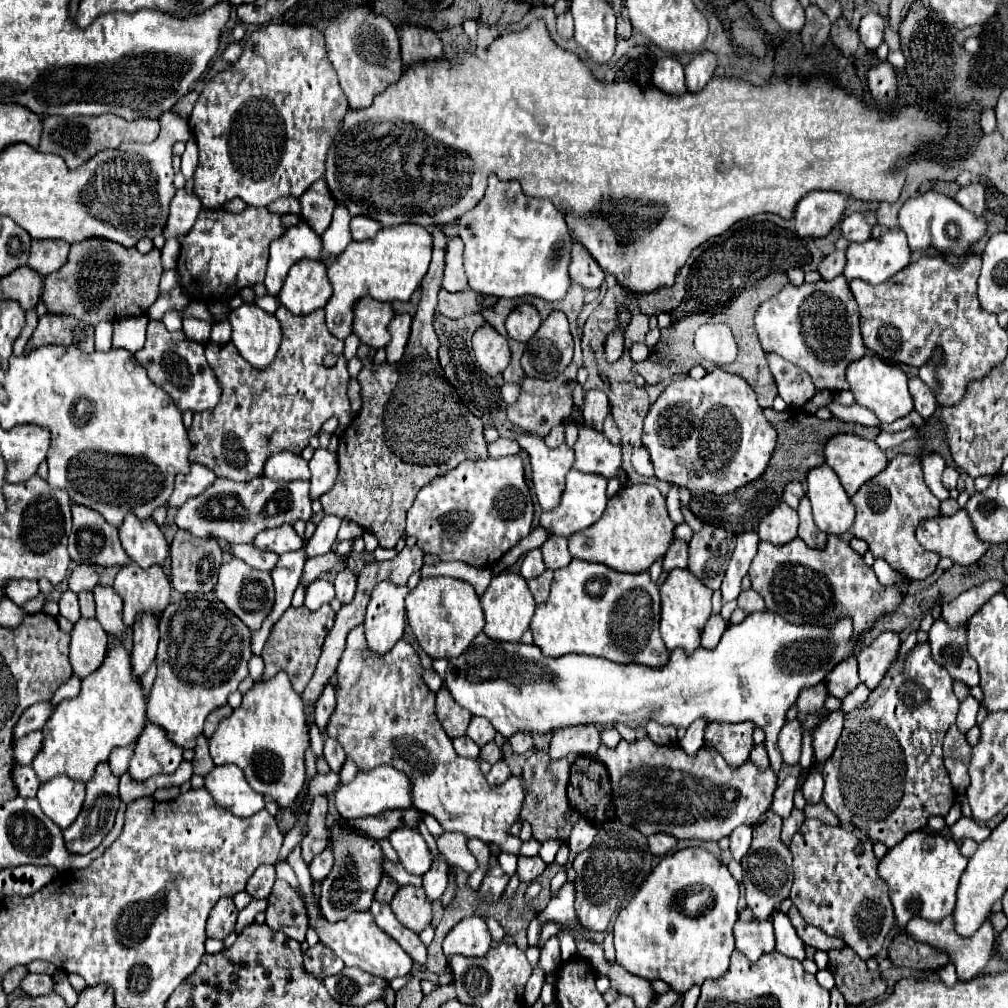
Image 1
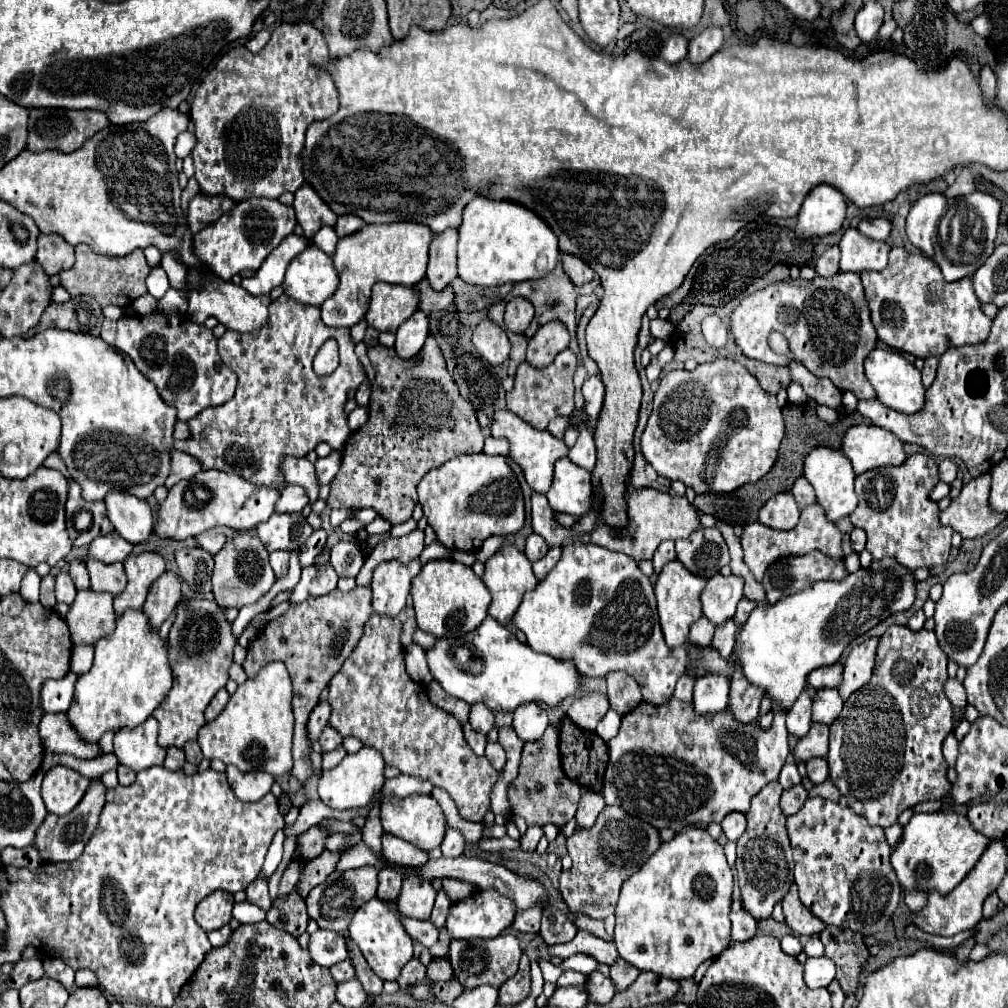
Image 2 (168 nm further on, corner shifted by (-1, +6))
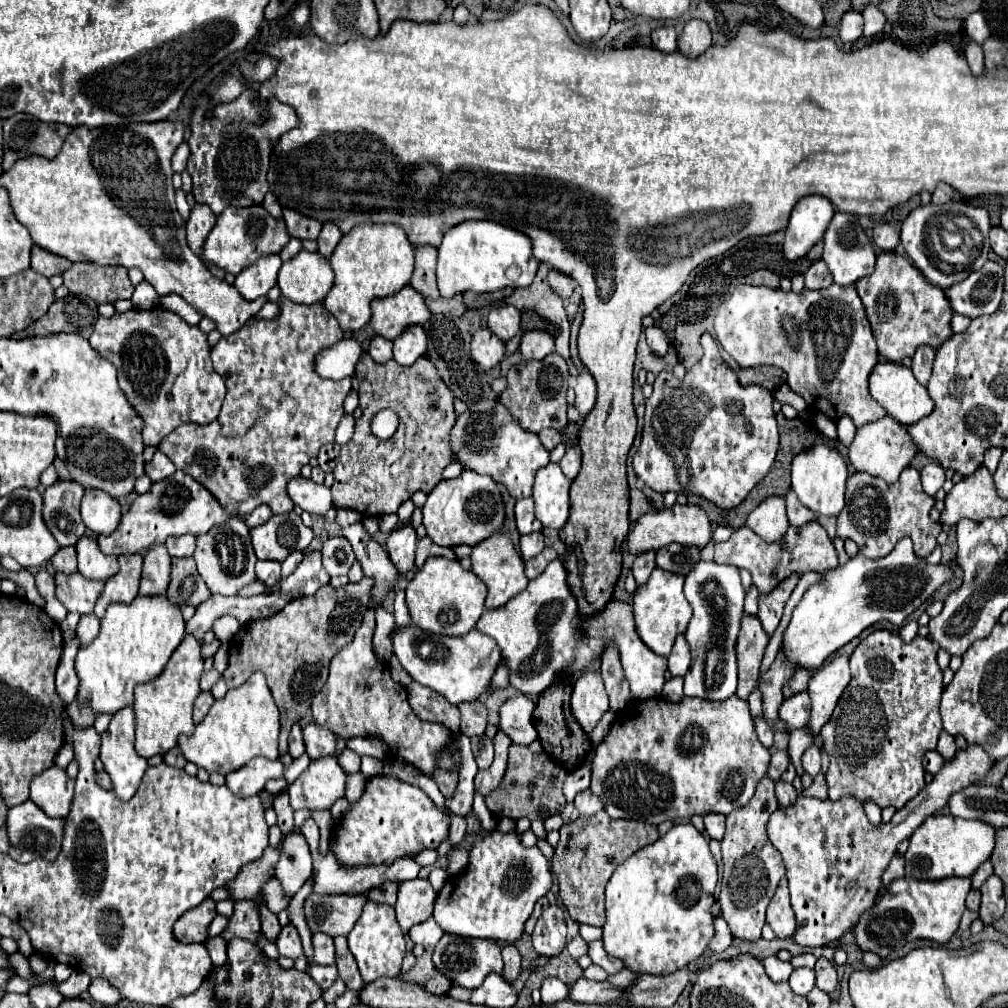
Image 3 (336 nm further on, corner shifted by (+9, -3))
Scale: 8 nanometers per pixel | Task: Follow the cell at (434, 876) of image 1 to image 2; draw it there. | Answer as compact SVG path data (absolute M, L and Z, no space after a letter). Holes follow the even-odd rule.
M448 830L446 836L444 836L444 842L442 842L442 854L446 858L458 858L462 852L464 852L464 846L466 846L466 840L462 836L460 830Z

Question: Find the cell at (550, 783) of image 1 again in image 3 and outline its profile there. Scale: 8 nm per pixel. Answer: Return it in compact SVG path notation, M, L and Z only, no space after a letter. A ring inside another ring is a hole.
M538 739L526 747L510 745L506 775L504 775L498 791L494 791L486 799L486 807L492 811L492 815L496 819L508 817L508 819L516 821L520 817L526 817L530 821L534 821L534 819L544 821L546 817L560 813L564 807L564 795L562 795L564 779L566 779L566 771L546 755L546 751L542 749Z

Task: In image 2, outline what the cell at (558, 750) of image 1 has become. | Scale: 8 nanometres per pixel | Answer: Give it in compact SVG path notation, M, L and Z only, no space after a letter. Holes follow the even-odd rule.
M588 692L588 694L582 694L580 698L574 700L574 704L568 710L568 718L578 728L594 732L598 722L608 712L608 708L610 708L610 704L608 704L606 694L602 694L602 692Z

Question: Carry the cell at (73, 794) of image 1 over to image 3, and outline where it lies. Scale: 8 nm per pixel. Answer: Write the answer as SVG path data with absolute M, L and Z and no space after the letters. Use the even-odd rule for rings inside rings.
M50 767L36 775L30 783L30 799L48 817L68 817L74 797L74 779L64 769Z

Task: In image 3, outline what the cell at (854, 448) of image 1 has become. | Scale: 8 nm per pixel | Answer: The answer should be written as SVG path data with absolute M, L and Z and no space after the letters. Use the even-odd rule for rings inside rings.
M884 417L876 423L864 425L856 431L856 437L848 449L848 459L850 465L856 471L864 471L876 477L882 477L888 483L894 483L900 475L900 471L904 467L908 467L908 463L912 461L912 457L916 455L916 447L912 443L912 439L908 439L908 433L904 431L904 425L896 423L892 417Z

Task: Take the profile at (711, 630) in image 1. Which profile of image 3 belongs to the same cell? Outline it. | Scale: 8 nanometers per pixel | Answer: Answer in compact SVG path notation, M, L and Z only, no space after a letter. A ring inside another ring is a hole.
M678 635L672 647L672 653L668 655L668 669L674 677L682 677L686 675L690 667L690 647L686 643L684 635Z

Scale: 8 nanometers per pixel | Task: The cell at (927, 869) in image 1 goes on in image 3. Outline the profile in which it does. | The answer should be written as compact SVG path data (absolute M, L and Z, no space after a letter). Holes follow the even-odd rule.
M930 815L914 829L908 839L906 875L918 881L936 881L946 877L970 877L990 857L994 849L994 829L978 819L962 819L954 815Z

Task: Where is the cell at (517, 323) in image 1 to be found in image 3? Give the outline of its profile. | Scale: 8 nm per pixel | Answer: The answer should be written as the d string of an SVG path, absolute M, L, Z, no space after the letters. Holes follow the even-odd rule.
M496 305L488 315L488 329L500 341L510 341L520 331L520 311L512 305Z

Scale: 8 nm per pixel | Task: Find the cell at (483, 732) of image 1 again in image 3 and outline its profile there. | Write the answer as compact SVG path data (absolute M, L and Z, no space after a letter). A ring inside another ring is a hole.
M460 703L458 705L462 713L462 723L460 723L460 733L466 737L474 735L484 735L486 729L486 707L484 703Z

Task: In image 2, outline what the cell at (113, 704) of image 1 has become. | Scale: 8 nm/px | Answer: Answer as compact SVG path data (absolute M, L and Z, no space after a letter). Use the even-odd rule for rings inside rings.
M126 610L116 618L116 628L96 642L92 668L76 682L74 700L68 714L70 724L88 742L100 740L106 730L116 732L122 726L142 724L162 702L172 686L172 670L168 662L168 640L160 638L144 614L144 610Z

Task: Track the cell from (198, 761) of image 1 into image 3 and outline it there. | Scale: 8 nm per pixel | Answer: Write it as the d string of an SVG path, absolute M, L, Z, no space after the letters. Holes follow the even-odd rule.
M174 747L172 751L168 751L168 753L164 755L164 763L166 763L166 765L172 765L172 767L178 767L178 769L184 769L184 765L186 765L188 761L184 759L182 751L180 751L178 747Z

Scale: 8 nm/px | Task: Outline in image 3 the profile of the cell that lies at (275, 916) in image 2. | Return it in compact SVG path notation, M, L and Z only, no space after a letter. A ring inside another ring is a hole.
M292 923L282 927L280 935L276 937L276 947L278 947L280 957L296 959L302 955L302 941L300 941L300 935Z

